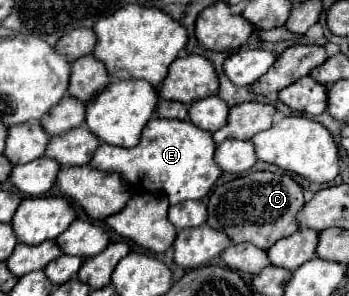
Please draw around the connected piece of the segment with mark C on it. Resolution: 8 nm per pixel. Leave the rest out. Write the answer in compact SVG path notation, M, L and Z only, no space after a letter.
M256 171L218 185L208 197L208 225L228 235L232 243L254 243L258 249L270 249L278 239L298 231L296 213L304 205L302 187L288 173Z

